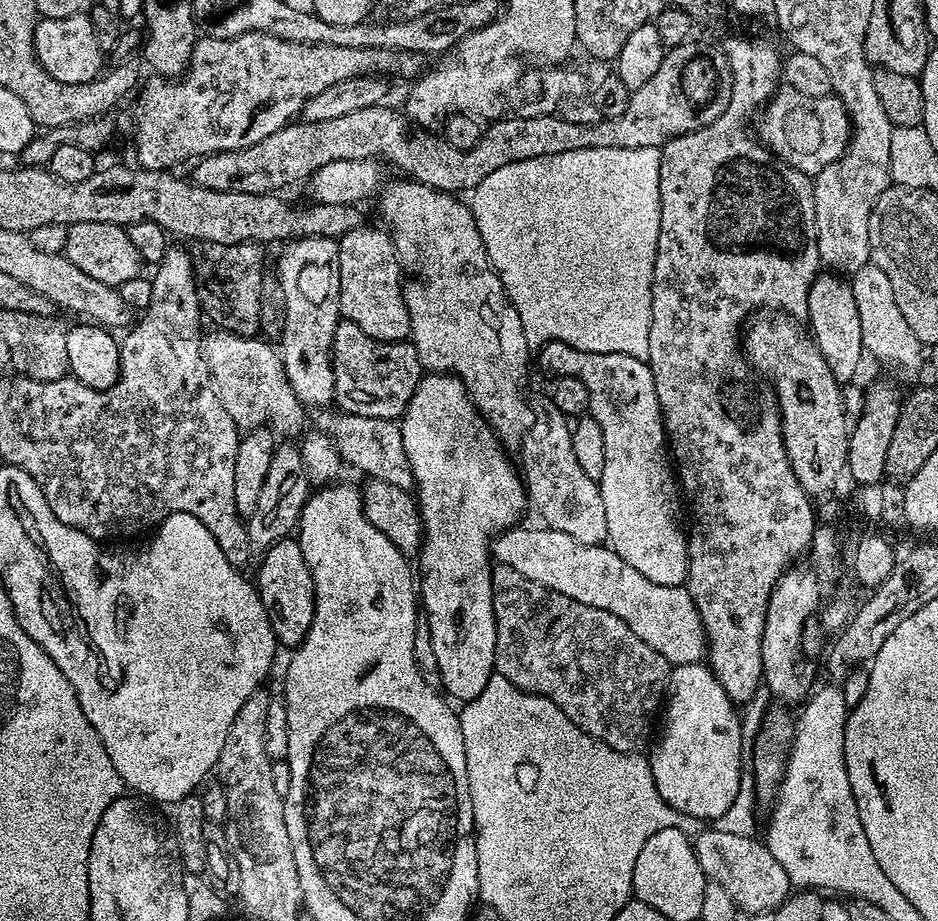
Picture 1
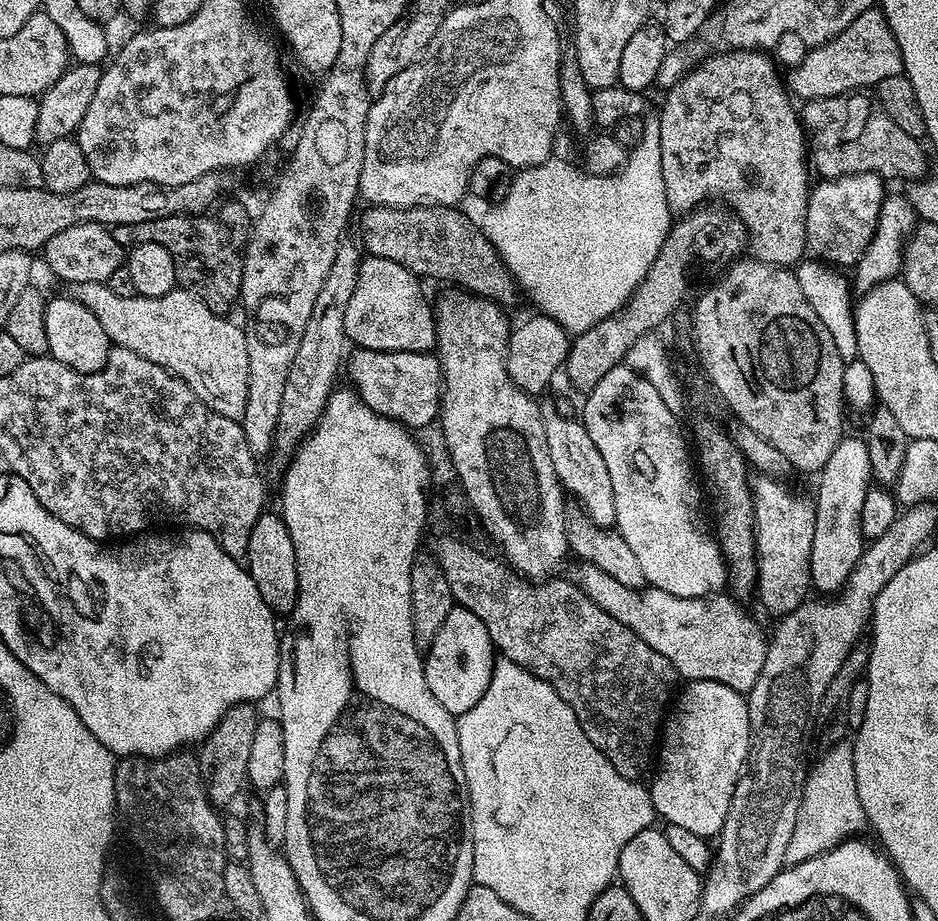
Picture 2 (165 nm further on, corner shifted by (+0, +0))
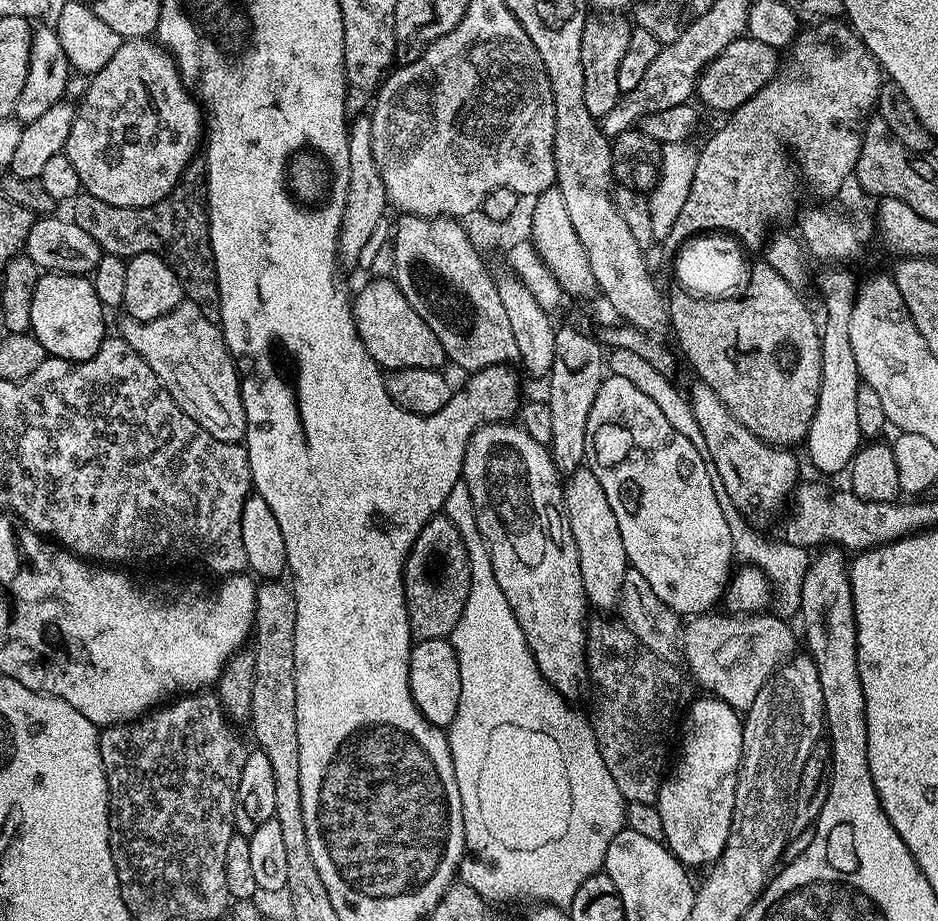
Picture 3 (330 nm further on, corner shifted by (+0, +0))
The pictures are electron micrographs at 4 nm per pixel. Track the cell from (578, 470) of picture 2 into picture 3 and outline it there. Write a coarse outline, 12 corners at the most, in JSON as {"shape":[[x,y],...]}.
{"shape":[[571,473],[562,511],[593,609],[615,609],[630,565],[606,490]]}

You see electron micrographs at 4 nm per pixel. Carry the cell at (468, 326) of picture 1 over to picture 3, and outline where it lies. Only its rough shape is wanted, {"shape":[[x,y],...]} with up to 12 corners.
{"shape":[[482,426],[462,482],[538,670],[588,679],[590,605],[549,445]]}

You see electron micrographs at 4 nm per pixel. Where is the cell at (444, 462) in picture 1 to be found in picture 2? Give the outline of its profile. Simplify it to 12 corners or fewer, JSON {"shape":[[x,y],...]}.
{"shape":[[454,606],[424,656],[430,694],[459,717],[486,694],[494,649]]}

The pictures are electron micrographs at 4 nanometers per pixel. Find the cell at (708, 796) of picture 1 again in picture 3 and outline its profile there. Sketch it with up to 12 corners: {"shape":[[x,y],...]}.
{"shape":[[701,695],[655,808],[685,867],[725,849],[741,713]]}

